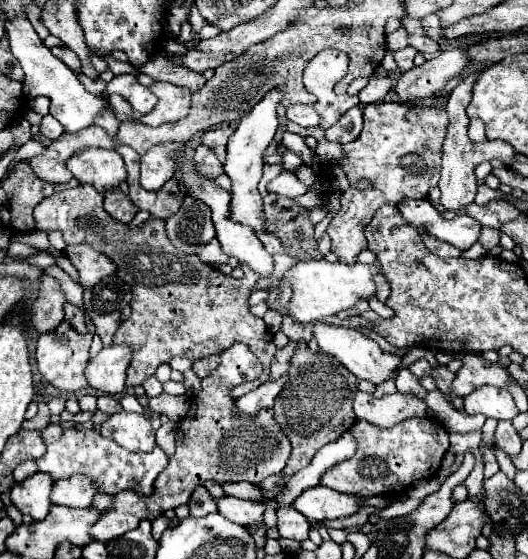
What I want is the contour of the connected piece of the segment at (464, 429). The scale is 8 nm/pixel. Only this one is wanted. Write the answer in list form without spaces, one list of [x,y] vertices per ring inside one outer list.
[[[430,391],[424,401],[430,407],[430,411],[434,413],[434,417],[438,417],[450,433],[472,433],[472,431],[482,429],[482,425],[486,421],[486,417],[480,417],[480,415],[470,417],[462,411],[456,411],[448,401],[444,401],[442,393],[438,393],[438,391]]]

